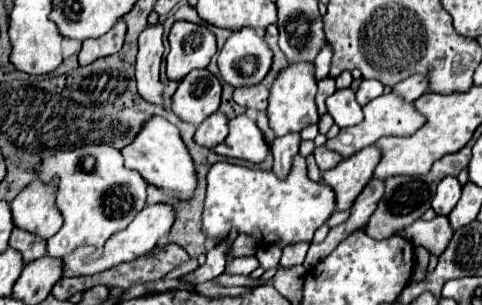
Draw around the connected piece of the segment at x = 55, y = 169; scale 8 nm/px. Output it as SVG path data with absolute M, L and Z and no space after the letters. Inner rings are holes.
M87 145L73 151L61 151L53 157L45 157L41 165L37 165L37 177L43 183L51 183L57 179L57 209L63 215L63 227L47 241L49 257L63 257L81 245L101 247L105 241L125 229L133 217L145 207L147 199L147 183L145 179L131 169L125 169L121 151L111 145ZM85 155L95 157L95 167L91 173L81 169L81 159Z

